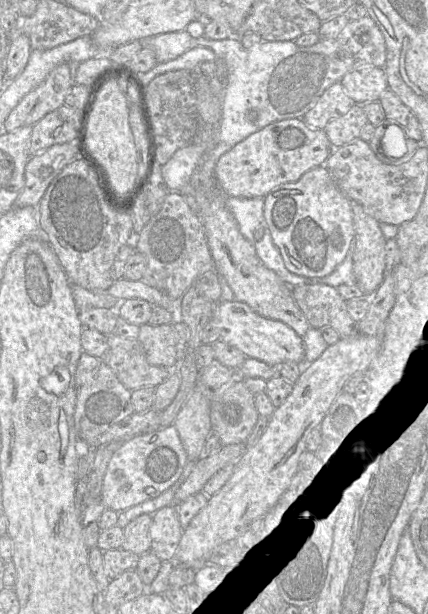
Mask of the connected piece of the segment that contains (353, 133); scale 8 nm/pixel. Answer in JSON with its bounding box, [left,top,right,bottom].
[324,104,367,149]

